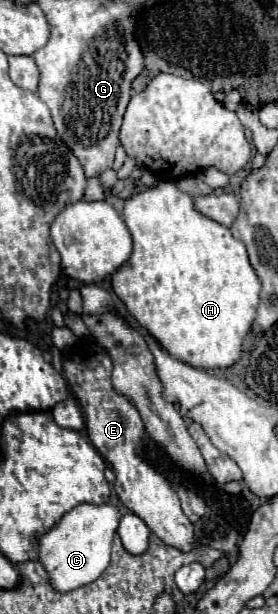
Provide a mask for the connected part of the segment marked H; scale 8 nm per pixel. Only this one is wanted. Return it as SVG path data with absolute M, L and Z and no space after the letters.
M159 181L157 187L149 187L149 189L143 189L135 195L131 195L129 199L125 199L125 207L123 207L123 219L125 219L125 225L129 227L131 235L133 235L133 253L129 257L129 261L125 261L111 277L111 287L115 291L115 295L125 303L125 307L129 309L129 313L163 345L163 349L167 349L169 355L173 355L175 359L183 361L183 363L189 363L193 367L201 367L201 369L215 369L215 367L229 367L233 365L235 361L239 361L241 357L241 343L245 339L245 335L249 333L251 329L251 323L255 321L255 315L257 315L257 305L259 305L259 279L253 271L253 267L249 265L249 259L247 259L247 251L245 251L245 245L235 239L229 231L229 227L205 217L203 213L199 213L195 209L195 199L181 191L173 181Z

